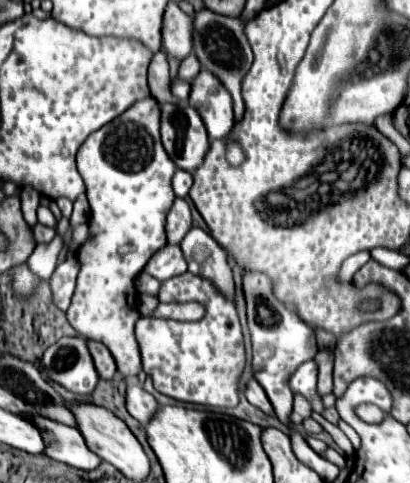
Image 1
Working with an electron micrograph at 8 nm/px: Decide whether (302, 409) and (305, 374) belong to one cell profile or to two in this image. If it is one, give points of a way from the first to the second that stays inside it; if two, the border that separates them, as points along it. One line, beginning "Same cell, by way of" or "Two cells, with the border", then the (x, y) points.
Two cells, with the border (293, 394), (302, 394), (303, 398), (308, 398), (311, 401), (311, 408), (313, 408), (313, 411)

